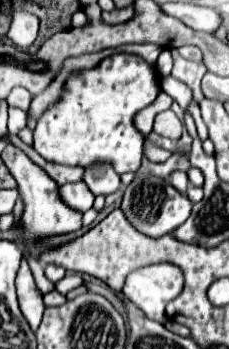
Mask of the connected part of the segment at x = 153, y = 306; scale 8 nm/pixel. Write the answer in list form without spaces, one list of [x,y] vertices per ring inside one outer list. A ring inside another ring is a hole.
[[[154,264],[128,274],[124,294],[150,318],[166,322],[166,304],[182,292],[180,268],[172,264]]]

